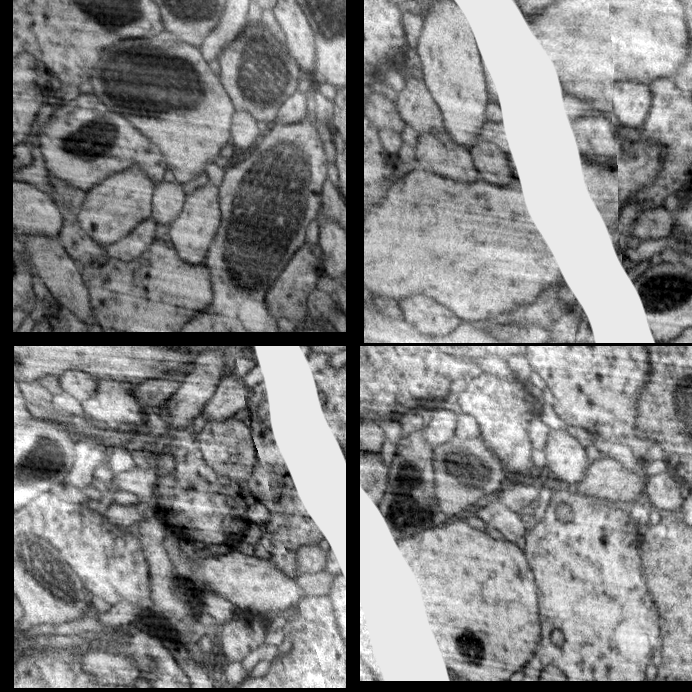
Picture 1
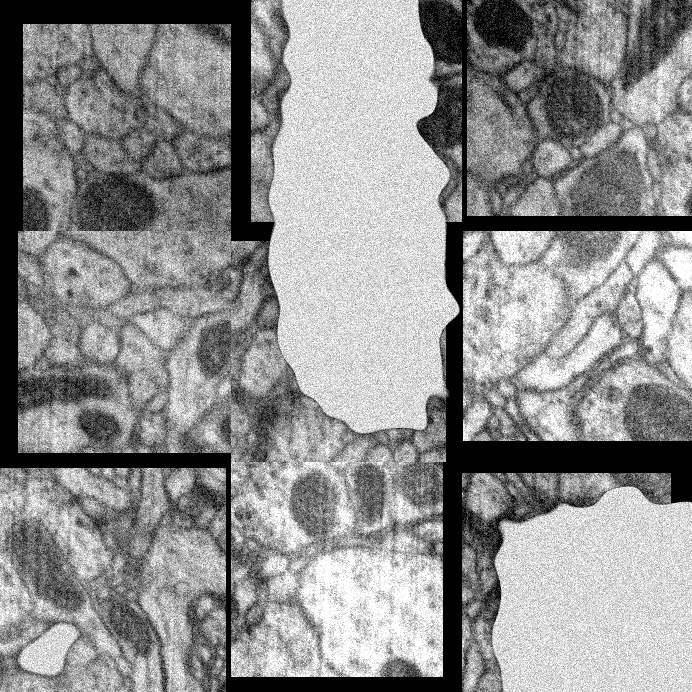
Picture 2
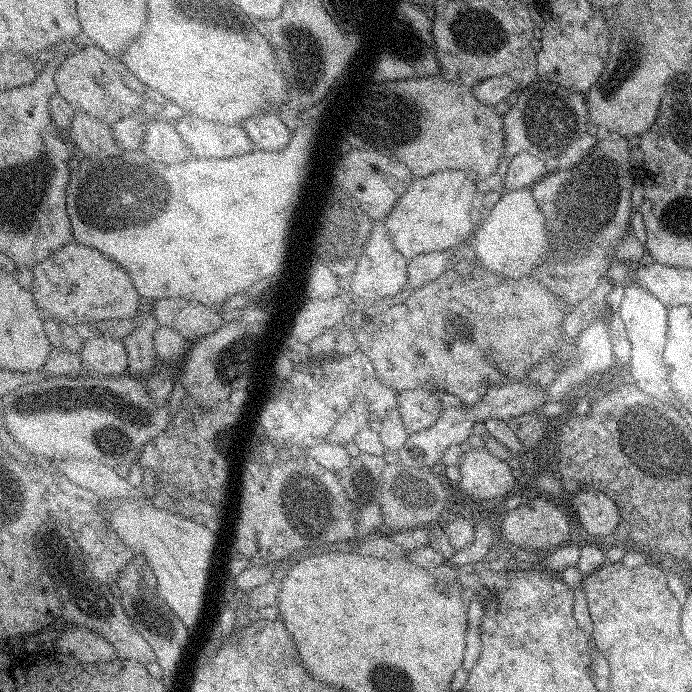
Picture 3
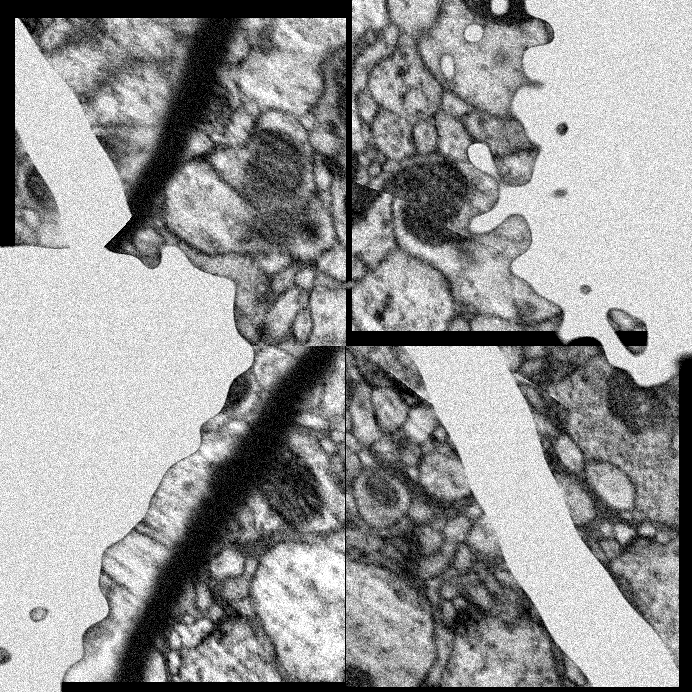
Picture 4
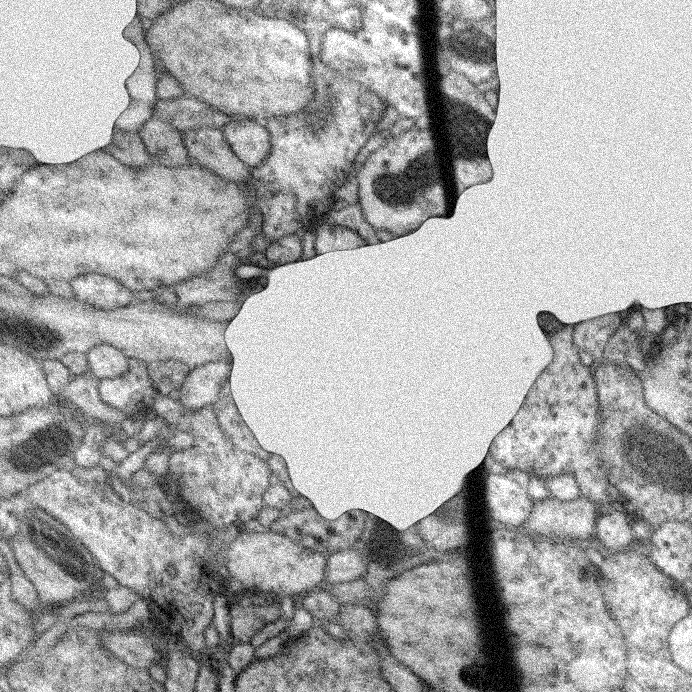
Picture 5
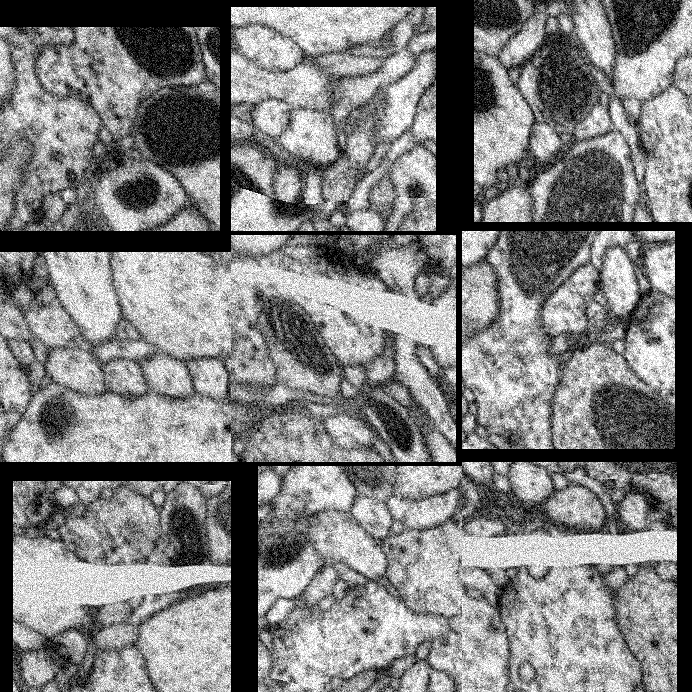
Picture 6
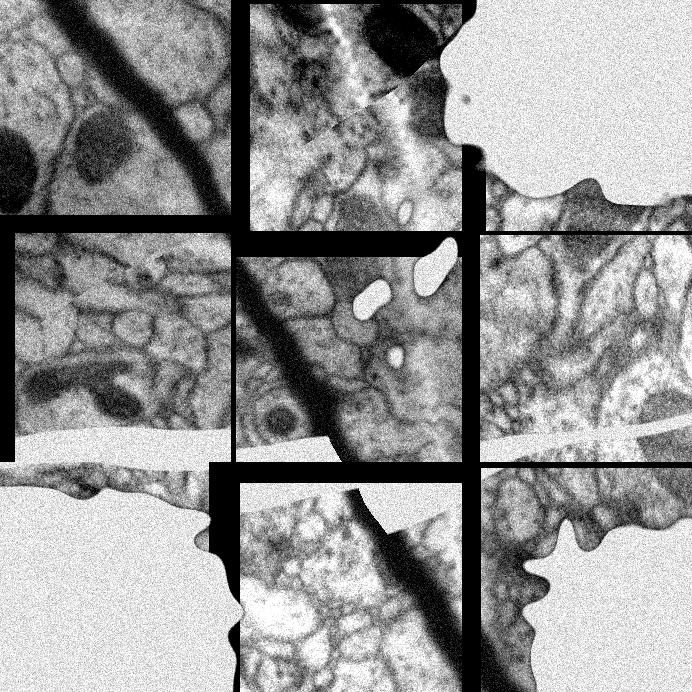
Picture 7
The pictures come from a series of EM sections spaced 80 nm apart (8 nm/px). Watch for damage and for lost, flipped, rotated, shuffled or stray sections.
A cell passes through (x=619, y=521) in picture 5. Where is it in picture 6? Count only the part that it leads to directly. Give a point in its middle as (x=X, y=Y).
(x=633, y=511)

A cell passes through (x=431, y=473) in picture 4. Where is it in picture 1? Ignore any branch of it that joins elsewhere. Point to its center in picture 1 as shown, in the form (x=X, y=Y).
(x=566, y=458)

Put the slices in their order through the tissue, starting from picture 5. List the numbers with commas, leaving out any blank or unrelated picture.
5, 1, 6, 7, 2, 3, 4

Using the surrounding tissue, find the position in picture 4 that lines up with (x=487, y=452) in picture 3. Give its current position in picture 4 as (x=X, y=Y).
(x=450, y=456)

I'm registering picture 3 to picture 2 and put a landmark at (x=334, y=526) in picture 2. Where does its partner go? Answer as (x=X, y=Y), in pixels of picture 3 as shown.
(x=326, y=533)

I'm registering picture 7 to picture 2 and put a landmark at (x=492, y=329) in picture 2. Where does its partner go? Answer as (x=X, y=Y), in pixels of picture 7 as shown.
(x=495, y=322)

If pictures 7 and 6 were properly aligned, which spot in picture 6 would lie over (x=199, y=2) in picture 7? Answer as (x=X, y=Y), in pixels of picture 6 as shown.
(x=212, y=258)

